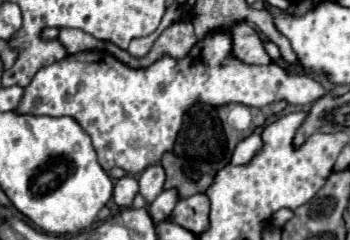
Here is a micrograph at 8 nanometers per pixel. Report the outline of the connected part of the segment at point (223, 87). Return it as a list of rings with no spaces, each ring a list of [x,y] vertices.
[[[214,30],[202,38],[184,60],[162,58],[146,70],[132,70],[108,52],[70,54],[42,68],[32,78],[16,112],[70,116],[90,134],[104,170],[120,166],[128,174],[140,174],[144,168],[158,164],[164,152],[172,150],[184,110],[196,100],[212,106],[236,102],[260,108],[276,100],[306,106],[324,96],[324,86],[316,78],[290,76],[274,64],[244,64],[232,58],[230,48],[230,34]]]

